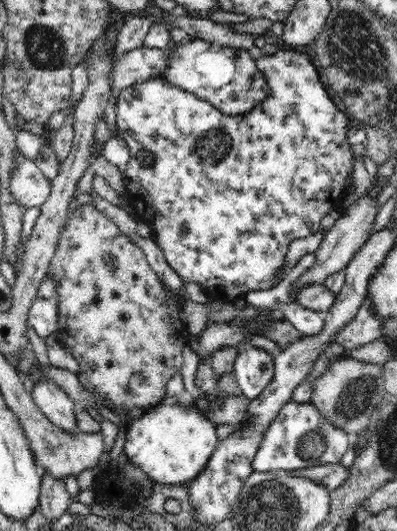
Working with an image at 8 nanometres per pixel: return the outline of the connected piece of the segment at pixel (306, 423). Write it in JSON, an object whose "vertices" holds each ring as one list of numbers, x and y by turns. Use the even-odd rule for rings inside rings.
{"vertices":[[286,402,262,435,258,451,252,459,252,471,289,472,322,464,339,463,342,455,348,451,349,444,353,443,355,436,340,429,340,426,332,425,312,402]]}

